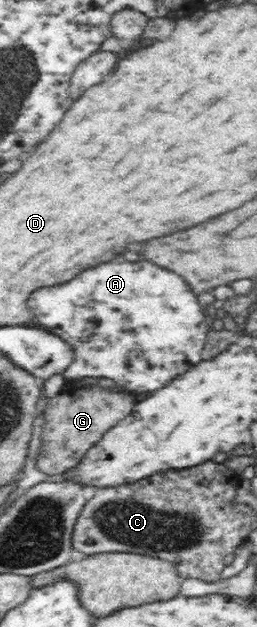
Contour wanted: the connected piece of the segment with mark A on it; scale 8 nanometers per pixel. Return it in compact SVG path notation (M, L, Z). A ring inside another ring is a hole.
M143 261L141 263L101 263L97 267L89 267L89 269L81 271L77 277L73 277L67 283L61 283L61 285L43 285L43 287L31 291L25 298L24 306L29 310L29 313L31 313L35 320L41 322L43 326L47 325L47 329L55 331L57 336L60 336L63 340L71 343L71 346L75 347L75 358L77 358L77 361L69 367L67 373L63 373L65 380L79 381L82 379L93 379L94 377L99 380L100 377L106 377L107 379L113 380L117 386L125 387L130 393L153 393L156 390L163 389L163 387L170 386L172 382L181 378L187 371L193 370L199 363L204 362L203 351L205 351L207 336L210 330L210 321L205 309L191 295L187 283L183 283L181 277L177 277L171 271L161 271L159 267L149 265L149 263L143 263Z

